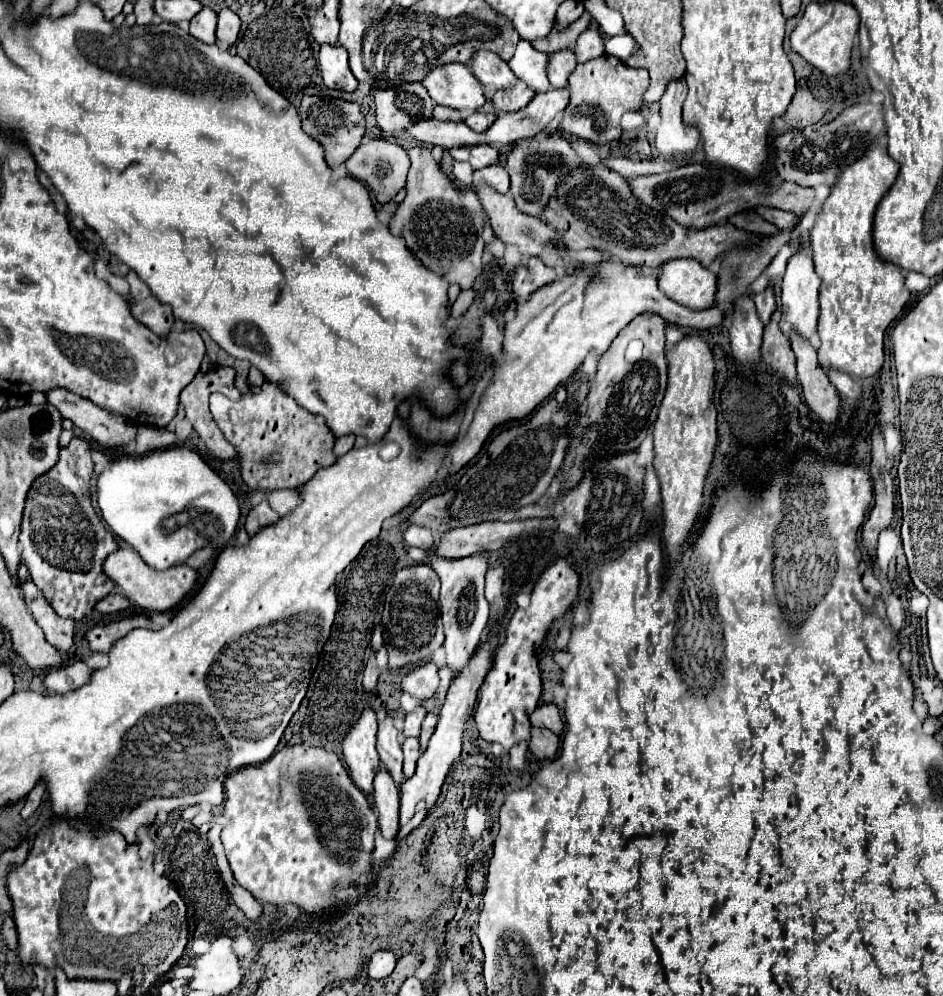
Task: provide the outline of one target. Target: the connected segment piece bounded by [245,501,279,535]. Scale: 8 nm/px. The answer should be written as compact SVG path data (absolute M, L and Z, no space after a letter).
M263 501L249 509L249 515L245 519L245 531L249 535L255 535L255 531L259 531L261 527L265 527L269 523L275 523L277 519L279 519L279 515L269 507L267 501Z

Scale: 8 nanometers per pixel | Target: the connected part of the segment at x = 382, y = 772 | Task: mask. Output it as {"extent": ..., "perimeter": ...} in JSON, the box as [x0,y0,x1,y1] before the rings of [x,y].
{"extent":[373,767,399,841],"perimeter":[[[379,767],[373,781],[373,807],[381,835],[393,841],[399,831],[399,789],[385,767]]]}

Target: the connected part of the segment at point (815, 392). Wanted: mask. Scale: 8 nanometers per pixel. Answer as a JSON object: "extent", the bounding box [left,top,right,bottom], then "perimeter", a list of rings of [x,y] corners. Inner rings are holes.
{"extent":[789,333,839,423],"perimeter":[[[797,333],[789,335],[793,353],[797,357],[797,379],[803,387],[803,395],[813,413],[817,413],[825,423],[837,421],[839,395],[837,389],[829,383],[825,371],[819,367],[817,351],[807,339]]]}

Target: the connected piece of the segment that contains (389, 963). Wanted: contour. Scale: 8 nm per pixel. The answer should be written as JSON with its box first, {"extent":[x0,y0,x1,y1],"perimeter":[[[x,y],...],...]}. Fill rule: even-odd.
{"extent":[367,951,397,979],"perimeter":[[[377,951],[369,963],[367,963],[367,973],[371,979],[385,979],[387,975],[393,973],[397,957],[391,951]]]}

